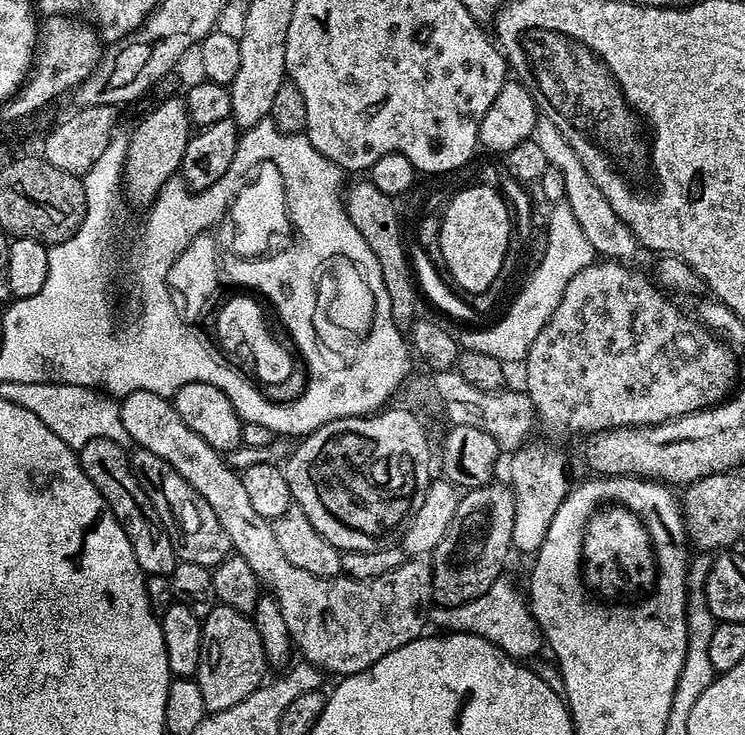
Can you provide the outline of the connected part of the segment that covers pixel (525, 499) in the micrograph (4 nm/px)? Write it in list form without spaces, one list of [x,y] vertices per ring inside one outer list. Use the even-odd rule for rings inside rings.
[[[535,442],[525,444],[511,460],[510,487],[512,493],[516,495],[512,546],[517,553],[520,551],[535,554],[546,538],[546,530],[550,530],[550,522],[554,522],[558,506],[569,494],[568,472],[564,469],[563,458],[554,449],[539,448]]]

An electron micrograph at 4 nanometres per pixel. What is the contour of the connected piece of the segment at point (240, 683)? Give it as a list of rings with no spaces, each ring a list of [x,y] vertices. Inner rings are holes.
[[[217,603],[214,610],[210,610],[208,616],[202,620],[202,646],[200,647],[200,661],[195,674],[196,685],[202,690],[202,702],[205,713],[230,710],[230,706],[238,706],[242,698],[246,698],[254,689],[265,683],[264,668],[266,661],[262,650],[262,638],[258,634],[255,624],[245,613],[234,610],[230,606]]]

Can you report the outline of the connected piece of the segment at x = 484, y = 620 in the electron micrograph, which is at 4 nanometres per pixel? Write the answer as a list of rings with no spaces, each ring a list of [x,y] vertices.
[[[501,578],[486,590],[486,594],[478,594],[465,604],[458,606],[436,606],[431,609],[430,620],[437,624],[437,629],[449,632],[465,632],[478,638],[486,638],[495,648],[499,648],[510,658],[524,658],[532,656],[542,648],[542,637],[536,619],[532,616],[532,609],[526,603],[523,595],[516,596],[516,592]]]

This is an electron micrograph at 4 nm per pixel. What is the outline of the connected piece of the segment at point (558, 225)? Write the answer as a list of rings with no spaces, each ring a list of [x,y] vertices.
[[[567,201],[551,205],[548,211],[548,220],[545,223],[548,234],[547,248],[541,251],[540,262],[527,278],[508,312],[498,322],[484,330],[472,330],[459,335],[458,344],[463,351],[476,350],[480,354],[498,358],[505,364],[521,363],[528,355],[534,339],[541,333],[542,326],[558,308],[571,278],[595,261],[596,253]]]

